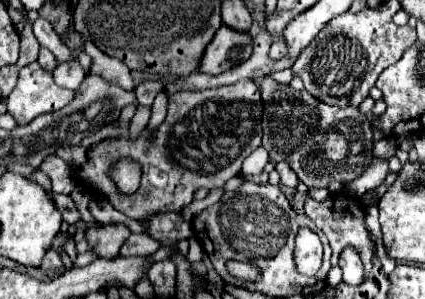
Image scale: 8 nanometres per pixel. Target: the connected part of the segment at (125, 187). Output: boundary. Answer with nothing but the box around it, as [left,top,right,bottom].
[108,158,142,194]

